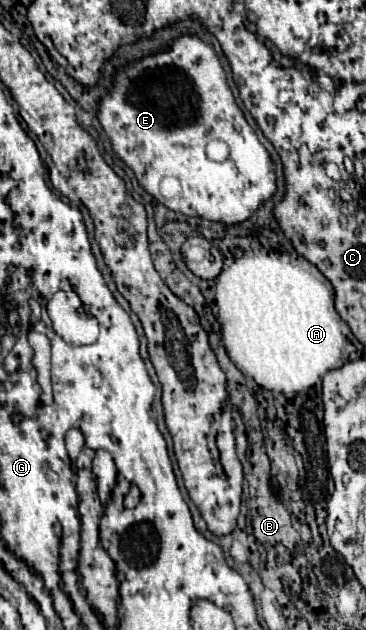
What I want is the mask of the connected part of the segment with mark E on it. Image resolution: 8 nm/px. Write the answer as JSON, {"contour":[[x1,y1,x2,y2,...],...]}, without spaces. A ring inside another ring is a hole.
{"contour":[[185,34,171,42,163,52,147,54,115,68,111,88,99,100,99,124,107,132,117,158,135,172,139,186,163,206,185,216,241,224,277,192,273,158,237,106,213,46,195,34],[193,108,197,108,197,120,179,124,179,120,193,116],[211,140,227,142,229,158,225,162,207,158,205,146],[163,178,179,180,181,192,175,198,161,194]]}

